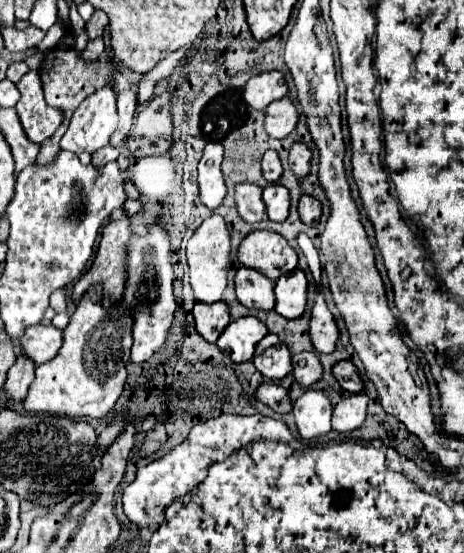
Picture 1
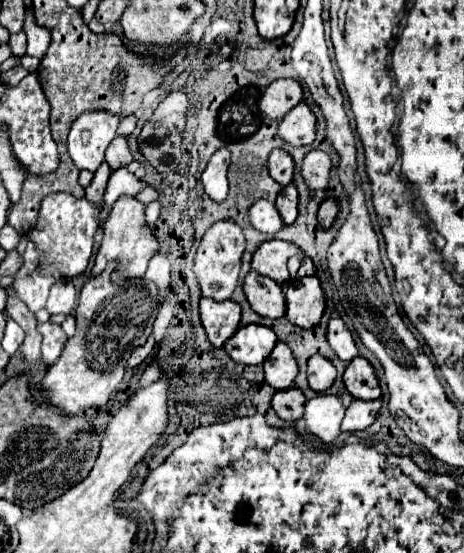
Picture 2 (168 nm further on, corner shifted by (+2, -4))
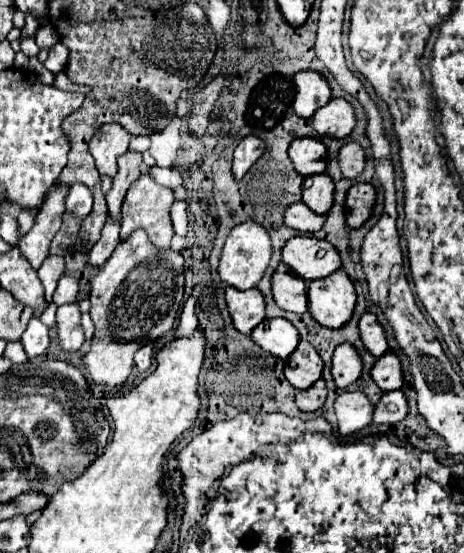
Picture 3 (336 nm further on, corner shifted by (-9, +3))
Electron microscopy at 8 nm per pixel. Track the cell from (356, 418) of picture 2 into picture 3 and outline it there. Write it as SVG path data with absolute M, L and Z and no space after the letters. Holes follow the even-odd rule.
M389 391L375 405L373 423L395 425L395 423L403 421L407 417L407 413L409 413L409 403L407 403L407 397L403 395L403 391Z

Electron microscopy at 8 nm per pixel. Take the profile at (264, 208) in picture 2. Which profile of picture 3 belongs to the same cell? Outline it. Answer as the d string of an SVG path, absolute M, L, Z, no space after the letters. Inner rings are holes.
M295 203L285 211L285 225L301 233L315 233L325 225L325 215L311 211L305 203Z

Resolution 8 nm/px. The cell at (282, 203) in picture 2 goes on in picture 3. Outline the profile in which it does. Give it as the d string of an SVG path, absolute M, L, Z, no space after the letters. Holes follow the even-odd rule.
M327 173L313 175L309 179L309 185L303 189L303 201L315 213L327 213L333 205L333 195L335 195L335 183Z

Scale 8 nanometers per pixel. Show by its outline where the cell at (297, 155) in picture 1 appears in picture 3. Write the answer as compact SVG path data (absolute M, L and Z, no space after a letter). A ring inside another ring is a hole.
M345 143L339 151L339 165L345 177L355 179L365 169L365 149L359 143Z

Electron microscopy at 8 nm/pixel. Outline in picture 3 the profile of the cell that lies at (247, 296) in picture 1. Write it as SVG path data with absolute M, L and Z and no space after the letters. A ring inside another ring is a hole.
M281 263L273 273L273 297L285 311L307 313L307 283L285 263Z

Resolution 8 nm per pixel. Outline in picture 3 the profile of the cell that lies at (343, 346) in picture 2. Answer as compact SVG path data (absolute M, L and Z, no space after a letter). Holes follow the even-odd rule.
M365 313L359 321L359 329L361 329L361 341L363 345L375 355L381 357L383 353L387 353L389 345L387 345L387 337L385 337L385 329L379 325L377 317L371 313Z

